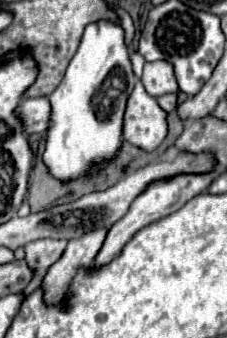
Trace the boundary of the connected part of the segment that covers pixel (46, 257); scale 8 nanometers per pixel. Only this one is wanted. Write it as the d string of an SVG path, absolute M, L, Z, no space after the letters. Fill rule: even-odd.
M38 239L38 241L26 243L24 249L26 249L26 261L36 273L34 281L22 291L22 295L28 297L34 289L38 289L46 269L64 253L66 241L62 241L62 239Z

